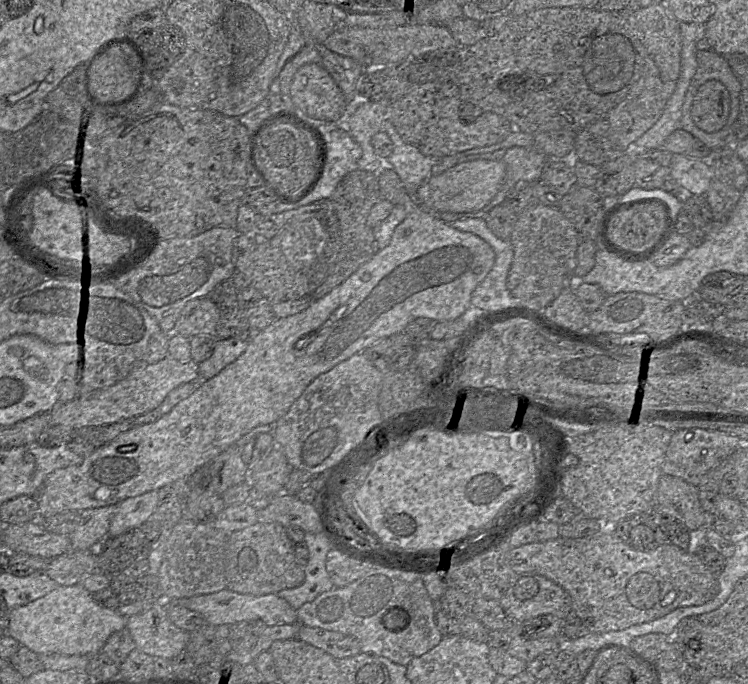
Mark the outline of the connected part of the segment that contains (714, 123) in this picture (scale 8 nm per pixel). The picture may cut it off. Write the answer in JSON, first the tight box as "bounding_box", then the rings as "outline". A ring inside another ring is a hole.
{"bounding_box":[691,80,730,133],"outline":[[[709,80],[698,89],[692,102],[691,117],[705,133],[716,133],[730,115],[730,94],[723,83]]]}

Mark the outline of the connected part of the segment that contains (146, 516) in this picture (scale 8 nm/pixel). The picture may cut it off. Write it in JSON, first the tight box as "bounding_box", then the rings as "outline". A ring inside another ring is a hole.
{"bounding_box":[108,490,158,537],"outline":[[[152,490],[120,502],[117,513],[111,520],[108,537],[119,536],[150,520],[156,511],[158,500],[158,490]]]}

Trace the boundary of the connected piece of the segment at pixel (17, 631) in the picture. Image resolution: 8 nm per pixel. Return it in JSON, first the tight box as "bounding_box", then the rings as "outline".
{"bounding_box":[7,584,126,656],"outline":[[[82,584],[57,586],[45,596],[9,612],[7,635],[14,638],[38,655],[63,654],[93,656],[102,651],[108,638],[115,632],[126,628],[126,618],[116,609],[101,606],[93,599]]]}

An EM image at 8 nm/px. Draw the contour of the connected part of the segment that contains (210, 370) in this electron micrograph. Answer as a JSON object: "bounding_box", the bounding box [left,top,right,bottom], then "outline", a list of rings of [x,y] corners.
{"bounding_box":[198,338,248,381],"outline":[[[236,338],[216,339],[211,357],[198,364],[199,379],[207,381],[215,377],[245,352],[248,343]]]}

